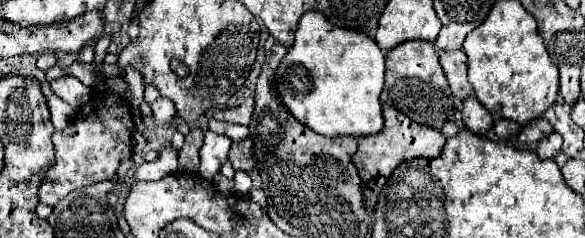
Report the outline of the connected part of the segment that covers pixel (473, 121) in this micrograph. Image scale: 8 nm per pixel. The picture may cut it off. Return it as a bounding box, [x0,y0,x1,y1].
[462,96,494,134]

